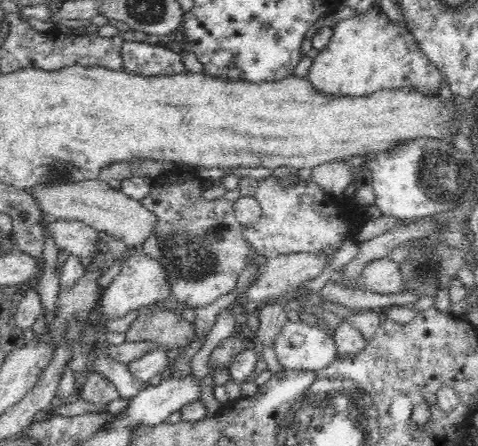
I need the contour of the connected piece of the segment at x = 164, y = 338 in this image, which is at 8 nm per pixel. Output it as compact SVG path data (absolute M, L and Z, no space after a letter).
M158 311L140 312L126 332L130 342L156 341L167 349L189 344L195 338L195 326L181 313Z

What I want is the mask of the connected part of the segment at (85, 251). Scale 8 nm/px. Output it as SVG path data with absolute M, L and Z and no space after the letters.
M54 220L46 224L47 236L66 254L81 257L98 252L98 231L82 220Z

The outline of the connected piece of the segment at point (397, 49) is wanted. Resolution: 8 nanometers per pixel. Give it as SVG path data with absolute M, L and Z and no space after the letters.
M374 3L366 12L354 14L338 22L333 27L332 40L324 50L318 51L306 78L314 87L325 94L362 97L378 92L378 90L398 90L406 86L420 90L425 94L437 94L441 83L445 82L442 73L424 56L409 30L384 13L378 3Z

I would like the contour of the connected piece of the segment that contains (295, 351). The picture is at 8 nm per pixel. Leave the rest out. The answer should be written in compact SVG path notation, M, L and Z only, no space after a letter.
M286 321L274 340L275 354L289 371L321 370L337 360L338 345L326 328Z

